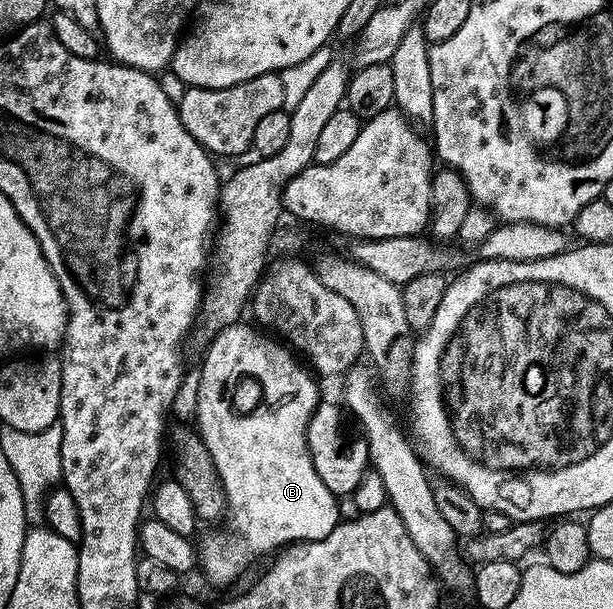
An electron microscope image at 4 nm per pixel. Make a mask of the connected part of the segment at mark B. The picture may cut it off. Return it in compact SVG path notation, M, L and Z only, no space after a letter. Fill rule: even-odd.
M242 325L229 326L209 341L207 346L210 347L207 348L206 359L202 362L202 375L198 378L196 429L212 456L212 464L216 464L218 475L222 477L228 523L234 529L218 530L215 534L208 535L202 546L200 542L196 550L200 570L202 566L207 580L218 586L236 581L261 554L268 554L274 549L277 551L296 542L320 540L328 536L328 532L332 532L332 528L336 528L340 521L339 499L326 487L324 480L316 476L306 439L312 412L320 401L319 379L307 369L303 359L277 337L263 332L257 325ZM241 378L255 378L262 385L262 403L247 414L237 414L234 411L234 389Z

